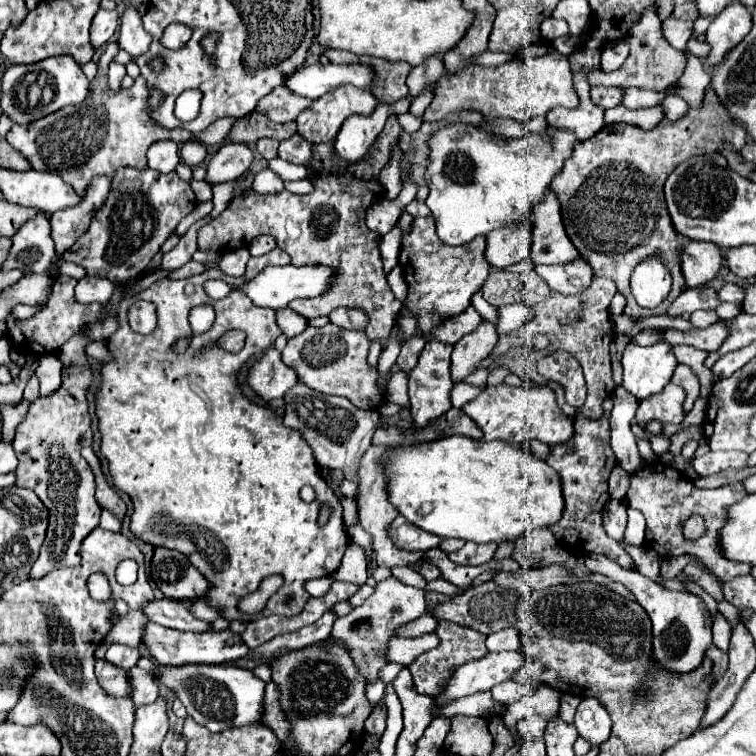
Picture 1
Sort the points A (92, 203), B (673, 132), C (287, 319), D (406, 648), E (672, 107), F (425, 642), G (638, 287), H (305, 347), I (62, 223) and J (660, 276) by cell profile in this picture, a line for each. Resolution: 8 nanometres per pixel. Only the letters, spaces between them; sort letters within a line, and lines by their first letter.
A I
B
C
D F
E
G J
H

